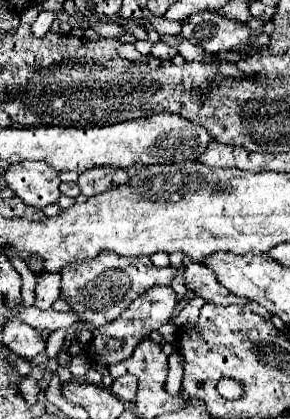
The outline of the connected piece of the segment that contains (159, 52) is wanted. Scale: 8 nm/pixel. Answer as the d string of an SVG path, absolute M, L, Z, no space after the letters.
M157 42L157 44L151 46L151 56L157 58L157 60L161 60L161 62L171 62L171 58L175 54L177 54L177 50L171 48L171 46L167 46L165 42Z

